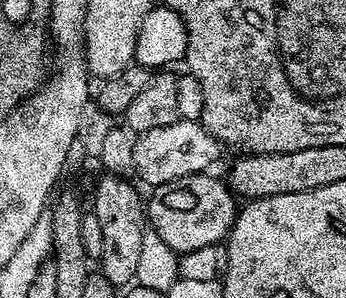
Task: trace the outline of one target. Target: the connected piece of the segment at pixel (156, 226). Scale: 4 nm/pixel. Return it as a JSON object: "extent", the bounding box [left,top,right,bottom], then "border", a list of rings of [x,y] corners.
{"extent":[146,173,238,254],"border":[[[199,173],[188,175],[186,178],[176,179],[174,182],[157,185],[153,189],[153,196],[149,197],[146,204],[146,216],[151,229],[168,244],[169,248],[177,254],[193,252],[194,250],[209,248],[217,245],[227,237],[233,222],[236,220],[238,211],[238,200],[235,193],[228,187],[227,183],[211,173]]]}

